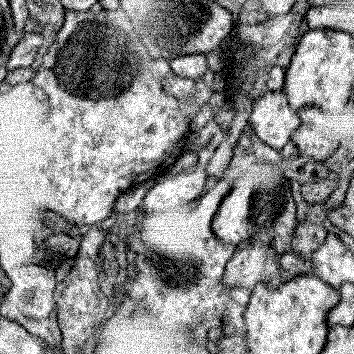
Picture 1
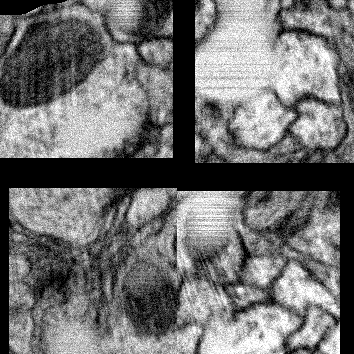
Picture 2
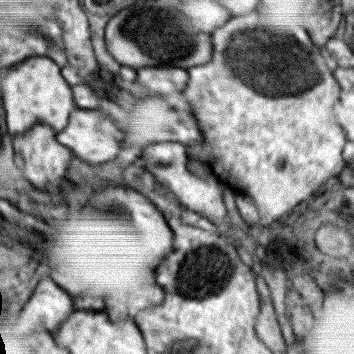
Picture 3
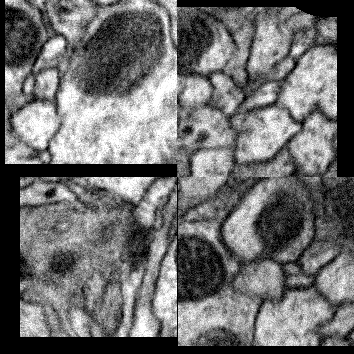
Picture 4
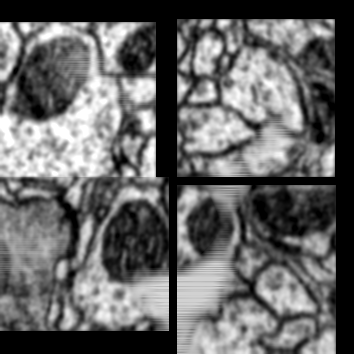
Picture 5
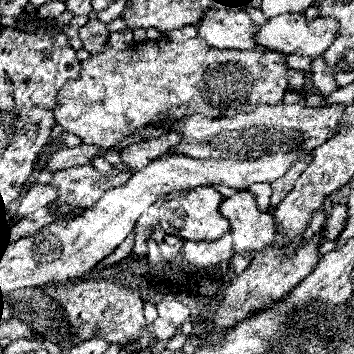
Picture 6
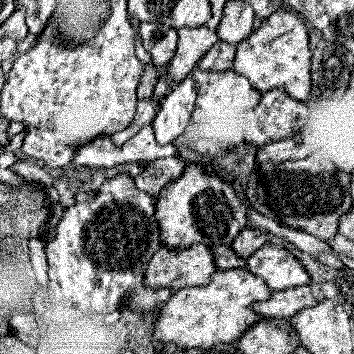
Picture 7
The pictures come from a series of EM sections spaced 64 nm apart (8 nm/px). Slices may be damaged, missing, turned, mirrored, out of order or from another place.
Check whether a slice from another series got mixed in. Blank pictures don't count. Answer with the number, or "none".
6

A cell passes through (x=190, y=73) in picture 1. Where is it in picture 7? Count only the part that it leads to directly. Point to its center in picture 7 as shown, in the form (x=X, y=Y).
(x=163, y=43)

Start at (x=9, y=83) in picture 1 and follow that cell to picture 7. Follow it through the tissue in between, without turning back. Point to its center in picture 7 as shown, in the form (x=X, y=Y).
(x=5, y=49)

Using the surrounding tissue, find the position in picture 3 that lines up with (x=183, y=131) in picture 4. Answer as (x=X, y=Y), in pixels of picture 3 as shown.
(x=185, y=122)

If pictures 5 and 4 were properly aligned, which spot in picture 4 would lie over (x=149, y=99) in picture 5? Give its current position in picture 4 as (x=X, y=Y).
(x=201, y=104)

